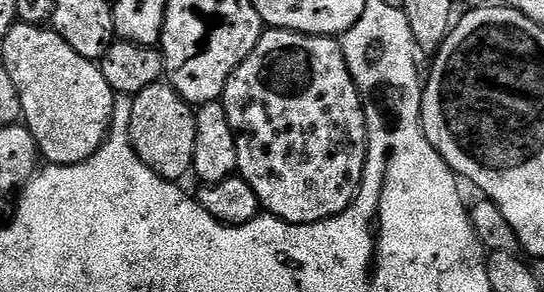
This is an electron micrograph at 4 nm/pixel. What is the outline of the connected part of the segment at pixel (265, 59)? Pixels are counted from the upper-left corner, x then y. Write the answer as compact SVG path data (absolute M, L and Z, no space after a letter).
M269 28L261 35L255 48L235 68L235 72L227 80L223 95L227 120L231 124L231 132L235 136L235 144L239 152L237 169L239 177L247 180L251 188L255 188L255 196L259 196L262 211L268 212L272 217L282 218L291 224L315 224L319 220L327 220L331 216L339 216L355 200L361 187L365 162L369 159L369 133L365 123L365 109L361 103L361 94L357 90L355 80L347 68L345 53L341 51L340 41L333 36L319 34L300 34L297 30L279 30Z

